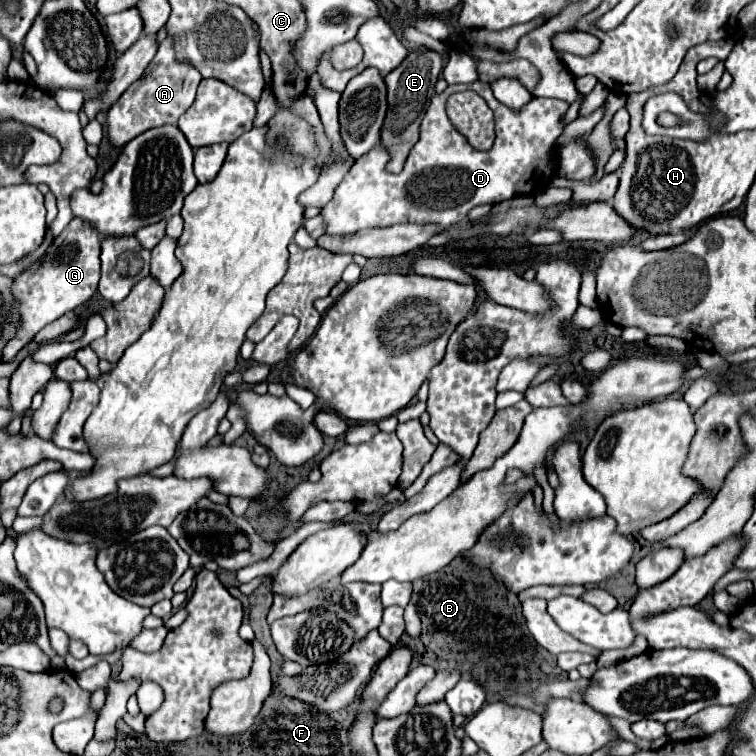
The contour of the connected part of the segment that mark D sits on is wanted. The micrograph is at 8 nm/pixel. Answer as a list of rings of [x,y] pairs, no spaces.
[[[473,82],[467,84],[465,90],[475,90],[493,112],[497,112],[497,144],[487,150],[479,152],[469,146],[465,136],[461,136],[453,124],[449,122],[445,114],[445,100],[451,94],[451,90],[445,90],[443,94],[435,94],[431,100],[431,106],[421,122],[421,140],[413,146],[408,157],[407,164],[401,174],[387,172],[389,152],[379,146],[363,154],[355,160],[349,174],[343,178],[343,182],[337,186],[333,200],[321,210],[321,216],[325,220],[325,234],[329,236],[347,236],[355,234],[363,228],[385,228],[393,224],[437,224],[441,228],[451,228],[459,222],[467,220],[467,214],[471,208],[479,204],[499,204],[503,200],[511,200],[513,196],[535,196],[539,190],[545,190],[545,186],[551,184],[551,178],[555,176],[557,166],[557,140],[565,132],[565,112],[569,108],[567,102],[555,100],[555,98],[531,98],[529,104],[525,104],[519,110],[513,110],[505,104],[501,104],[493,94],[487,82]]]

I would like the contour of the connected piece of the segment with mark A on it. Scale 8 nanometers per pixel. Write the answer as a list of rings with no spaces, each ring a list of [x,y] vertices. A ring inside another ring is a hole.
[[[167,36],[161,44],[159,50],[149,62],[145,74],[133,82],[125,94],[109,108],[107,122],[109,122],[109,138],[111,144],[115,146],[125,146],[133,136],[139,136],[145,130],[165,126],[165,124],[177,124],[179,116],[187,112],[187,108],[195,100],[195,90],[203,76],[199,70],[195,70],[187,62],[177,62],[175,58],[175,46],[173,46],[173,36]]]

